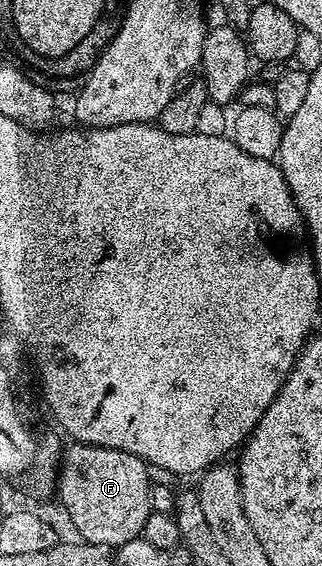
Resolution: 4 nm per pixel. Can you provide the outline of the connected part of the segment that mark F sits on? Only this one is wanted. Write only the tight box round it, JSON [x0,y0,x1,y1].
[57,442,153,550]

